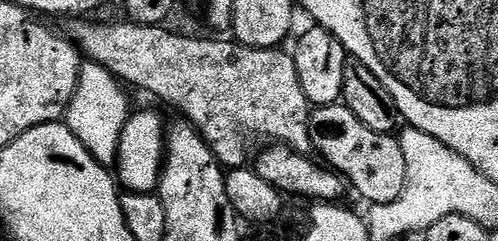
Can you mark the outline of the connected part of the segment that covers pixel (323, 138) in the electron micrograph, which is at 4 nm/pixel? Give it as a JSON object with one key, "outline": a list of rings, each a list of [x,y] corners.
{"outline":[[[340,102],[317,107],[309,115],[308,133],[313,149],[320,151],[329,160],[327,163],[351,187],[353,184],[357,194],[368,200],[369,205],[389,204],[402,194],[406,186],[406,158],[395,135],[370,130],[370,126],[358,122],[352,111]]]}

